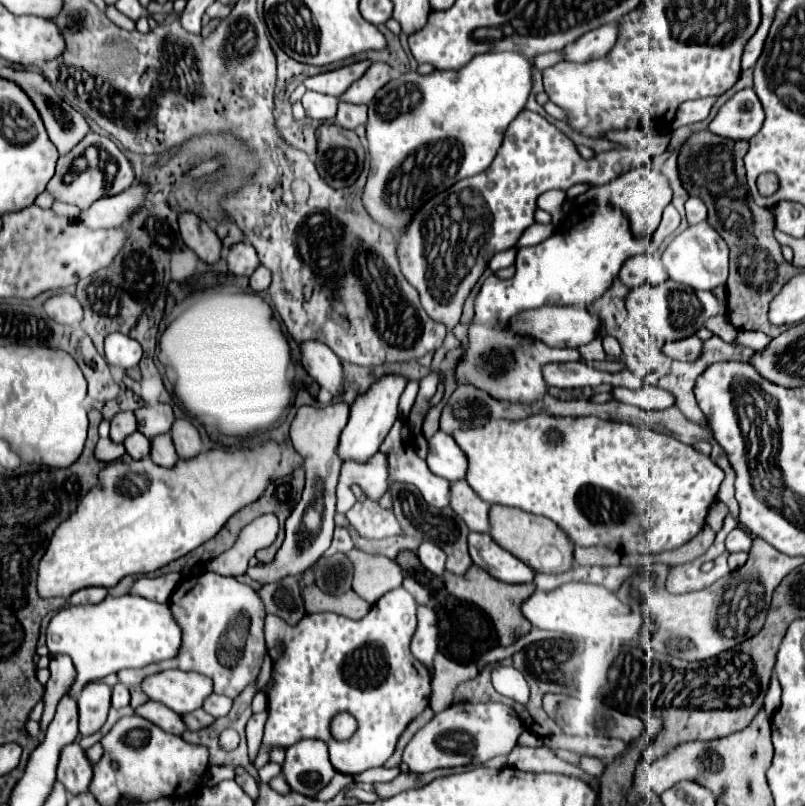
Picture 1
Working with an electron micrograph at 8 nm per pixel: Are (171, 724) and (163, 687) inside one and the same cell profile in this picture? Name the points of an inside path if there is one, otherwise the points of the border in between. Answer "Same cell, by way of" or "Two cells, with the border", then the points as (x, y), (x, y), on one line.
Two cells, with the border (150, 700), (163, 703), (166, 707), (169, 707), (172, 711), (175, 711), (178, 715), (181, 715)

